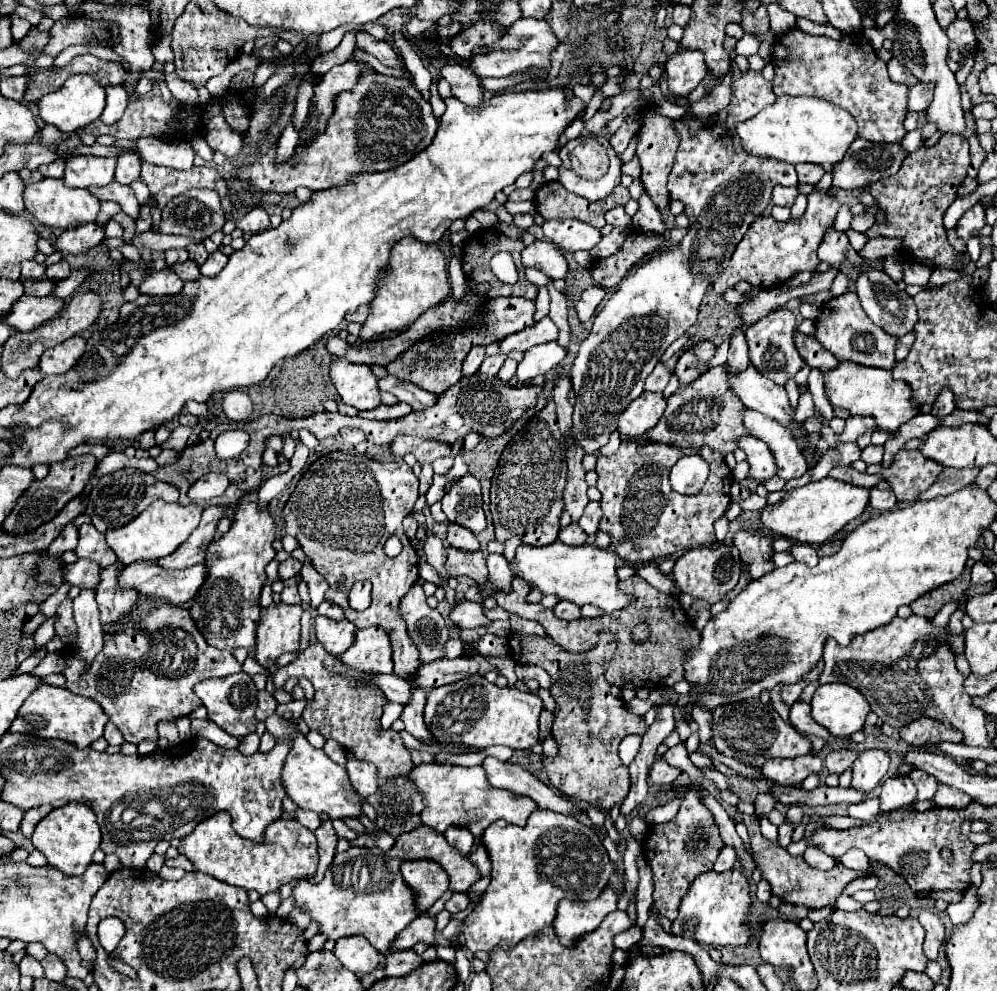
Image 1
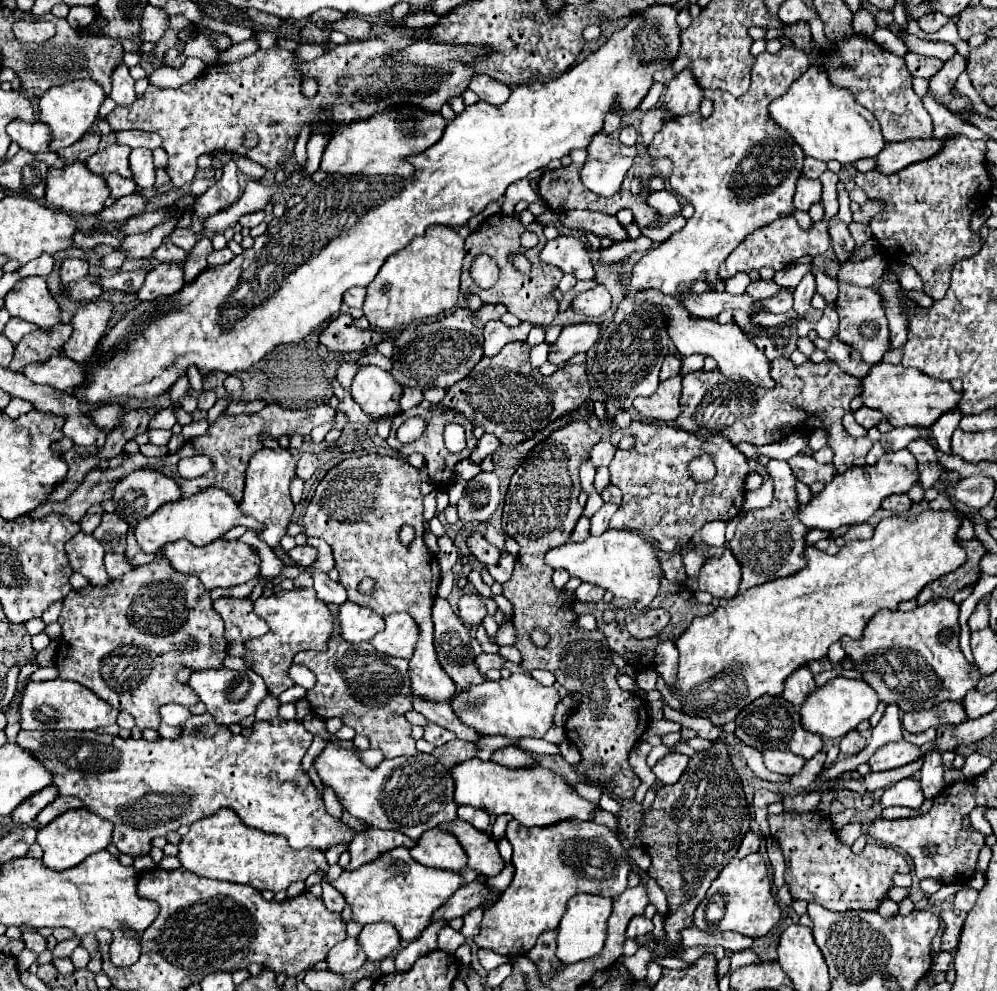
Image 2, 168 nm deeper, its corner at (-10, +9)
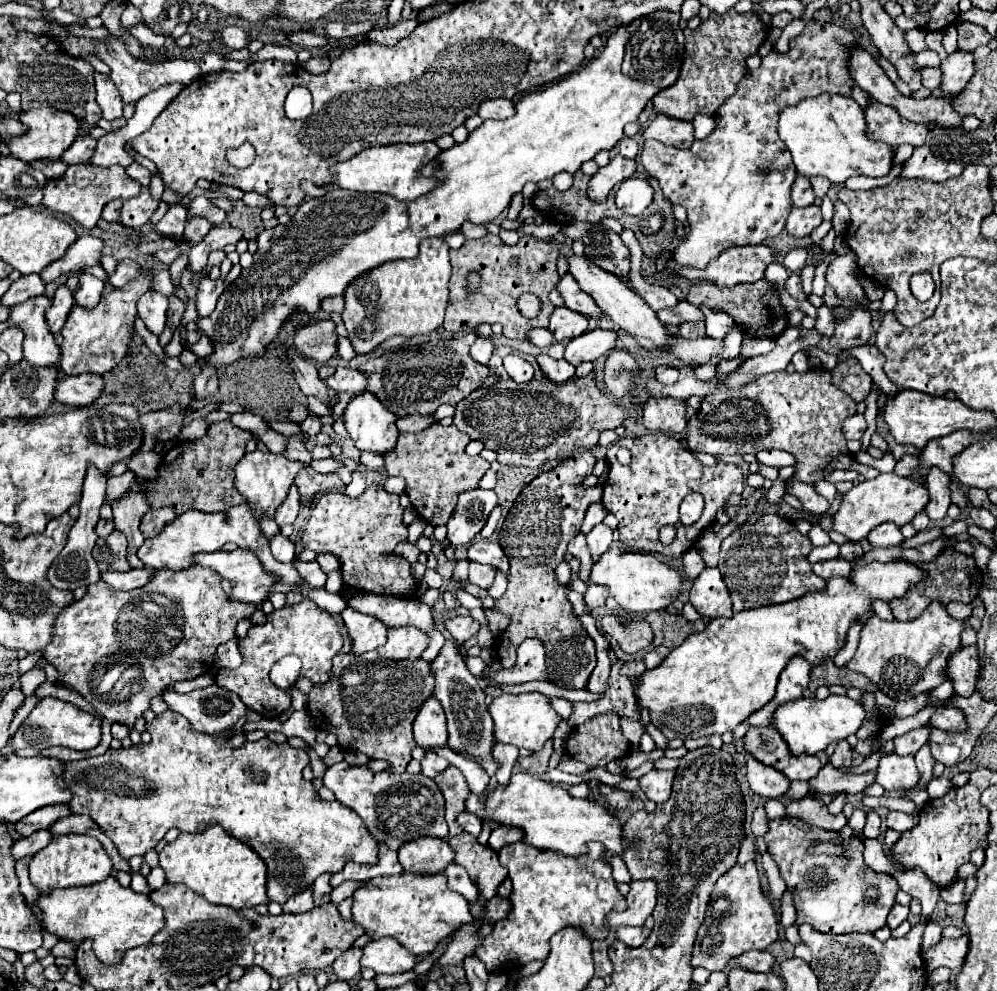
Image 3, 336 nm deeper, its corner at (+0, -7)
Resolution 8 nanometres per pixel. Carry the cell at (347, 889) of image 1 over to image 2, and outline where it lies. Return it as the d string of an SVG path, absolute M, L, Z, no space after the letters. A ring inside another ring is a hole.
M395 848L393 852L385 852L385 856L379 856L373 864L365 864L357 870L345 870L333 886L345 896L347 904L353 908L353 920L359 924L371 924L371 922L391 922L397 932L401 934L403 942L413 942L421 936L421 932L431 924L435 910L439 910L447 898L463 886L463 876L453 870L437 870L429 866L421 866L415 862L407 848Z

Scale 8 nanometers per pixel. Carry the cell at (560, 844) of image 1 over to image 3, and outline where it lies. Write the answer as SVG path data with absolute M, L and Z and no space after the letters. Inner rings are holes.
M523 842L507 844L499 850L499 862L509 870L513 882L511 916L499 920L493 932L483 938L475 954L485 962L487 972L515 974L523 964L545 960L549 938L565 926L581 926L589 938L607 936L603 918L611 910L627 908L615 886L611 864L603 862L603 844L589 844L583 856L563 856L559 852L539 852Z

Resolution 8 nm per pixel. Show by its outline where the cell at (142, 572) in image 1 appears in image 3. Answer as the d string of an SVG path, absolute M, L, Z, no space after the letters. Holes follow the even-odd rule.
M249 550L233 552L213 552L197 554L195 564L215 570L223 580L231 582L231 600L261 604L269 596L269 588L275 584L275 578L261 568L261 562Z

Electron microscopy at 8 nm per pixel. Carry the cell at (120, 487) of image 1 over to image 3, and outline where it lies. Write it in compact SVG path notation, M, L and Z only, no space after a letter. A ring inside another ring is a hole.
M149 508L141 518L141 532L145 538L153 538L161 532L161 528L175 518L173 508Z

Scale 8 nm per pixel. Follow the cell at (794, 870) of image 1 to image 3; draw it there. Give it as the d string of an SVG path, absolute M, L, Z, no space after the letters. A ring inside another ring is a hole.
M797 818L771 820L769 832L763 838L767 842L767 852L781 870L781 878L787 882L787 890L793 894L797 924L811 924L815 930L831 934L875 932L885 926L887 914L895 904L899 884L891 874L875 872L863 862L861 840L841 838L837 832L811 826ZM821 840L841 844L841 848L845 850L845 858L811 854L809 848ZM867 888L875 888L879 892L875 902L865 902Z

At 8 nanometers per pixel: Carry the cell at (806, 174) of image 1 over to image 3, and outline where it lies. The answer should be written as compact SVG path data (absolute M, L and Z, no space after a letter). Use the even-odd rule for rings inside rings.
M797 176L795 184L793 184L793 190L791 190L791 198L793 198L795 206L809 206L809 204L815 202L815 192L811 188L809 178Z

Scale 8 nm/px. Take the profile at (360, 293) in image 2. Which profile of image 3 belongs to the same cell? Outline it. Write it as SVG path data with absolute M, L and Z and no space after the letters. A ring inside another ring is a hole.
M335 296L335 298L323 300L321 308L323 308L325 312L339 312L339 314L341 314L343 308L345 308L345 300L343 300L343 296Z

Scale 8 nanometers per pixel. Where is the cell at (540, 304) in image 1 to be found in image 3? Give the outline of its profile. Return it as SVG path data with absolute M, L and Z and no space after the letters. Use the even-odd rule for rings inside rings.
M479 336L479 338L475 340L475 344L471 346L471 356L473 356L473 360L477 360L479 364L489 364L493 352L495 352L495 344L493 344L491 338Z

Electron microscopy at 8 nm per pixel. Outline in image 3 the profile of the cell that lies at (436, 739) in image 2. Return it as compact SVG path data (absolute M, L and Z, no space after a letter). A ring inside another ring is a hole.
M427 752L425 758L421 760L421 772L423 772L425 776L431 776L431 778L437 776L439 772L443 772L447 766L449 766L449 762L447 762L445 758L433 754L433 752Z

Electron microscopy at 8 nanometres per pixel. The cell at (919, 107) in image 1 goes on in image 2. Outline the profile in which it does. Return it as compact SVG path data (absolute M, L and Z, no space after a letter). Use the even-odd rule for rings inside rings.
M959 52L953 54L945 66L931 78L931 84L929 84L929 92L937 98L941 96L947 96L955 84L955 80L959 78L959 74L967 68L967 58L961 56Z

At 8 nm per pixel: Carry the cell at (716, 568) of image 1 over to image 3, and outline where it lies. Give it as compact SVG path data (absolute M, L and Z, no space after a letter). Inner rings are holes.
M705 568L691 586L689 602L701 616L731 618L731 596L719 574L719 568Z

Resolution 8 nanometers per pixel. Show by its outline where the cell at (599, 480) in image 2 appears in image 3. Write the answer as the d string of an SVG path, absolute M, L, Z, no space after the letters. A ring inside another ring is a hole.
M593 502L593 504L587 508L587 512L585 512L585 520L583 520L583 526L581 526L581 530L587 534L587 532L589 532L589 530L591 530L595 524L603 522L605 514L607 514L605 506L603 506L601 502Z

